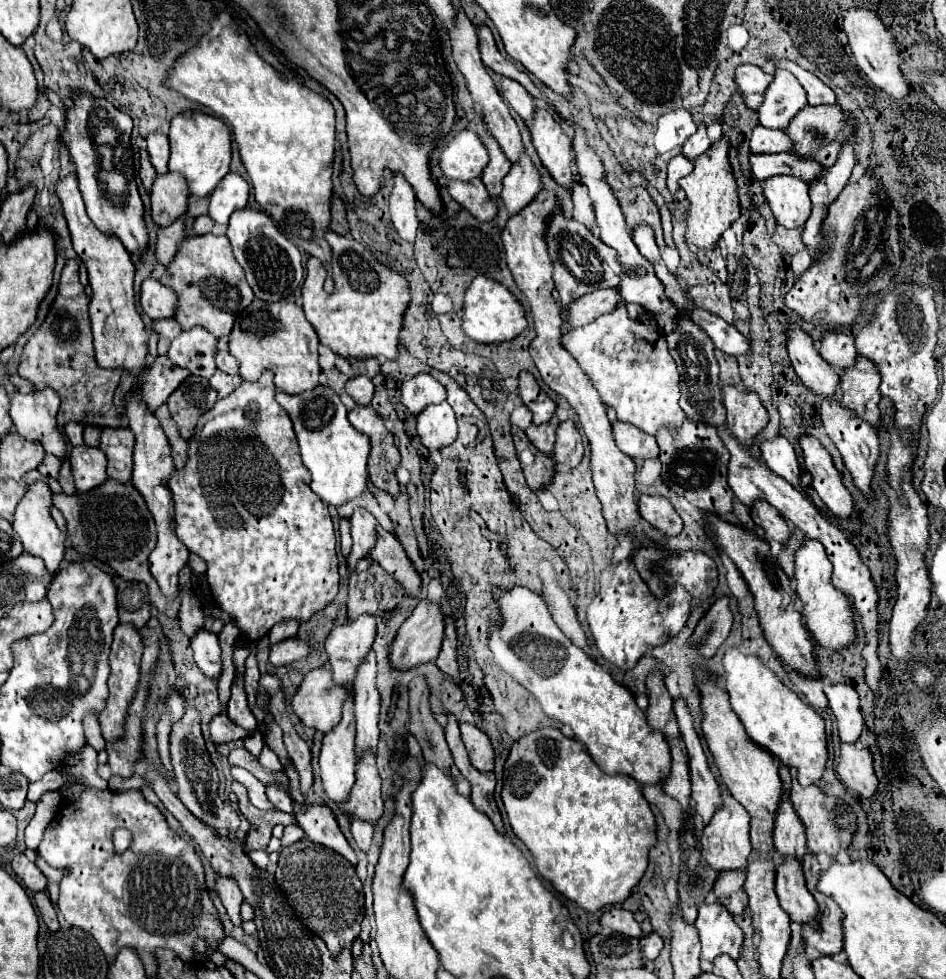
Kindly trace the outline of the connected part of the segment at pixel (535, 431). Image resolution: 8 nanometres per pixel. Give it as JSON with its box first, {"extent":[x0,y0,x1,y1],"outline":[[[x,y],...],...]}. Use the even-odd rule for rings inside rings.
{"extent":[525,417,559,455],"outline":[[[553,417],[551,421],[543,423],[543,425],[531,425],[525,435],[529,437],[529,441],[545,455],[553,455],[553,445],[555,445],[555,431],[559,427],[559,419]]]}

